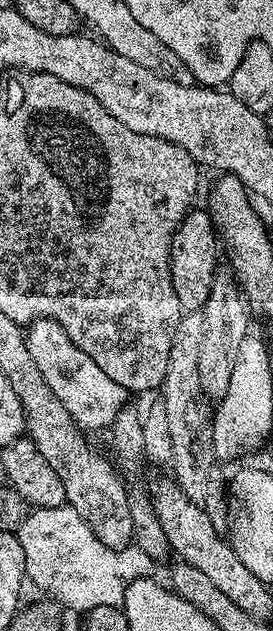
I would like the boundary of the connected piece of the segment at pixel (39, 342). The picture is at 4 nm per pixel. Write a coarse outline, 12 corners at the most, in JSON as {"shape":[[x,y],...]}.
{"shape":[[53,319],[27,324],[26,345],[77,427],[112,426],[118,381]]}

